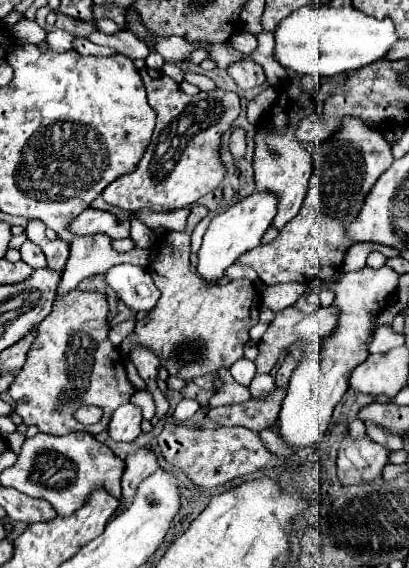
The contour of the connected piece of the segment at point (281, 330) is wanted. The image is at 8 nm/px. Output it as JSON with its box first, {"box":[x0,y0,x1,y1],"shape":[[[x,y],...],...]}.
{"box":[254,305,304,373],"shape":[[[296,305],[274,313],[274,321],[268,325],[268,331],[258,343],[260,353],[254,361],[258,373],[270,373],[272,367],[278,363],[280,353],[292,349],[296,343],[302,341],[302,337],[294,333],[294,327],[302,319],[304,319],[304,313]]]}

